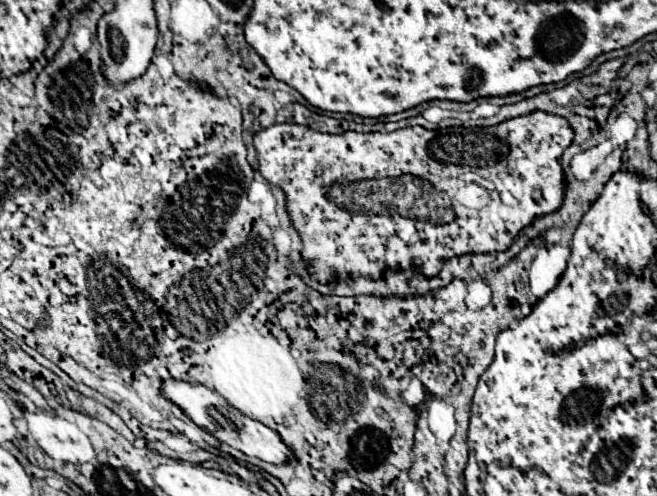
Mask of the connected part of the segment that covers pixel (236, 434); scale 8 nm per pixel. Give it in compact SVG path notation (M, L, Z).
M169 378L169 380L161 382L161 394L169 402L177 404L197 426L201 426L203 430L207 430L219 442L225 442L231 448L237 448L237 450L241 450L247 456L255 456L255 458L261 458L261 460L271 462L271 464L283 464L287 460L291 460L291 456L293 456L291 450L281 442L281 438L279 438L277 432L273 432L271 428L267 428L261 422L251 420L249 416L245 416L237 408L229 406L225 402L225 398L221 398L215 390L211 390L211 388L203 386L203 384Z

